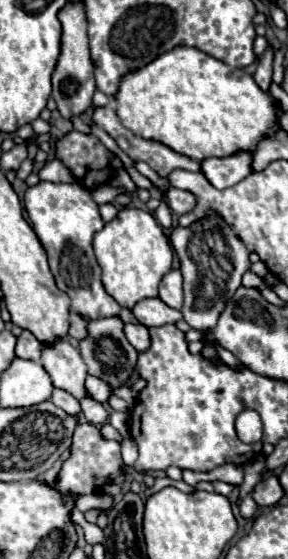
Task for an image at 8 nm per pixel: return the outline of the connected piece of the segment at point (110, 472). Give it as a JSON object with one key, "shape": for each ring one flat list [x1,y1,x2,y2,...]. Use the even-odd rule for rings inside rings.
{"shape":[[78,423,73,434,73,446,71,446,71,456,65,460,65,464,61,466,59,474,57,474,57,486,61,492,71,492,71,494,93,494,99,492,101,486,107,480,113,480,105,492,109,496,115,496,121,486,125,476,119,472,119,468,123,466,121,460,121,444,117,440,103,440,99,428,91,423]]}

